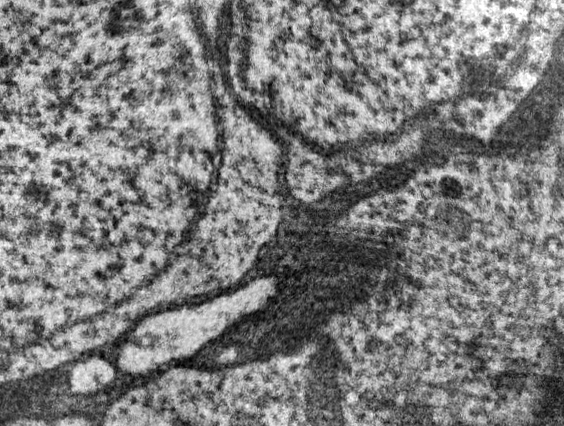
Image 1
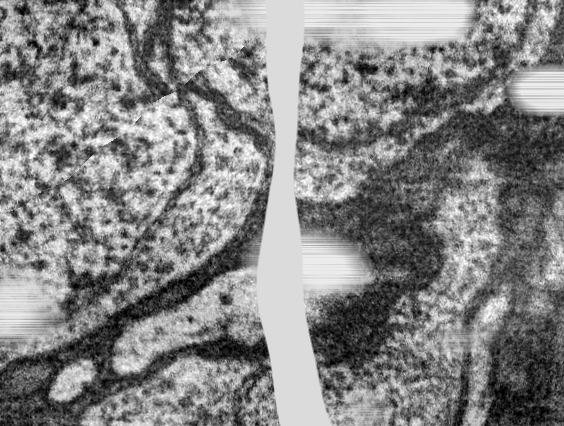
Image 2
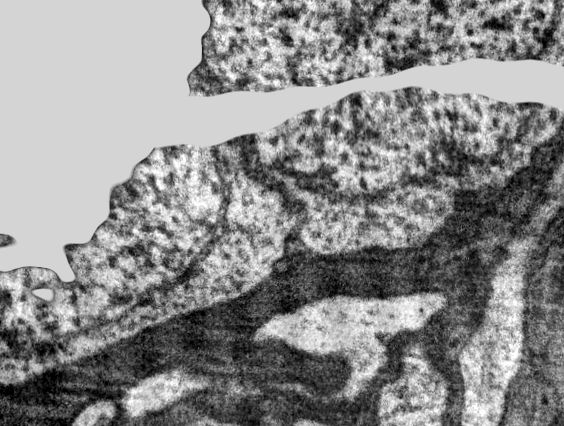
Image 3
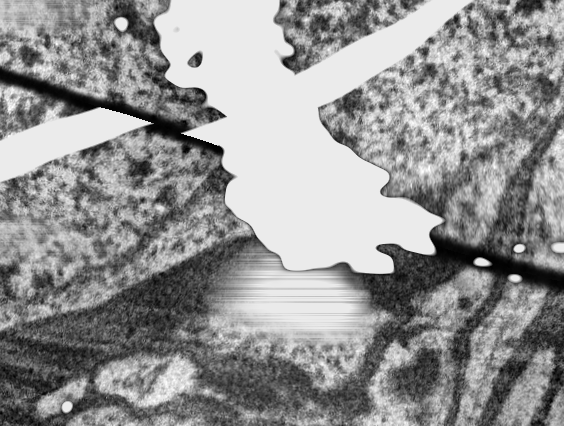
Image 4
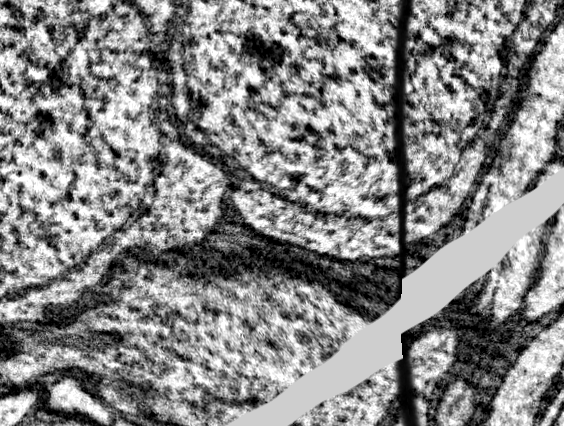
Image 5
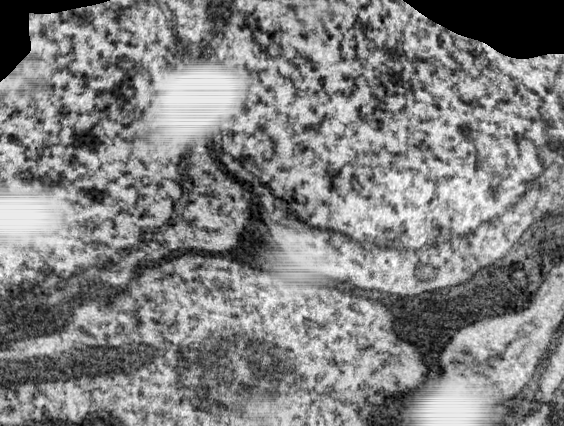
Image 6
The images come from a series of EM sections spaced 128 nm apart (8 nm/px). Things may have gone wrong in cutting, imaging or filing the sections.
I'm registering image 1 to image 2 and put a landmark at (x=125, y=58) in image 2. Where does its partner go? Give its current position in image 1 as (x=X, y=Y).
(x=180, y=37)

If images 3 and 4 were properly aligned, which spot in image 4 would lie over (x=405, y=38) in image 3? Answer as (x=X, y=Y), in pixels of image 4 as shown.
(x=428, y=58)

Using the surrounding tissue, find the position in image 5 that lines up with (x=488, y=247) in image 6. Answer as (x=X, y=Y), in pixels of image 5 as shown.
(x=436, y=219)

